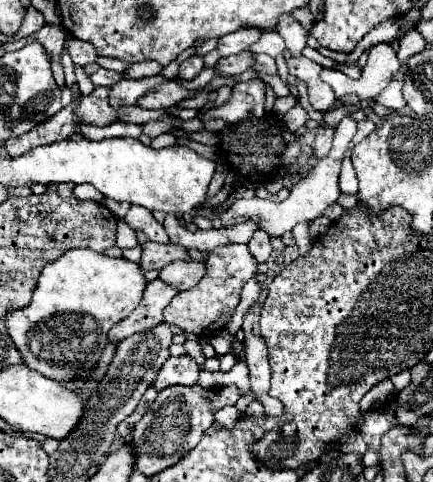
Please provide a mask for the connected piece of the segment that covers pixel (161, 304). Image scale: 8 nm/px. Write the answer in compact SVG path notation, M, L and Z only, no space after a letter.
M155 279L155 281L147 283L141 305L137 309L133 309L133 313L129 317L119 321L115 325L115 329L109 331L109 339L123 341L133 333L153 329L157 323L163 321L163 309L171 303L171 299L177 293L179 293L179 289L175 289L173 285L167 285L161 279Z

